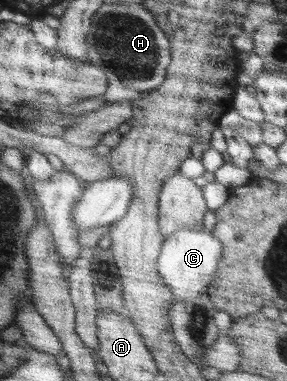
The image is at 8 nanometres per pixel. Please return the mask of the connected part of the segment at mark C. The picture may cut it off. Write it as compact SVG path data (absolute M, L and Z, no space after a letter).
M183 227L174 230L161 245L157 272L179 300L196 301L206 294L222 256L222 242L213 233L203 229Z

